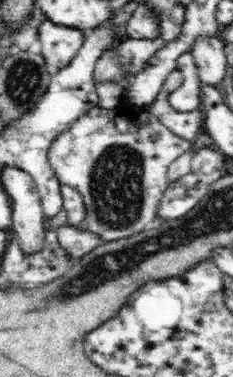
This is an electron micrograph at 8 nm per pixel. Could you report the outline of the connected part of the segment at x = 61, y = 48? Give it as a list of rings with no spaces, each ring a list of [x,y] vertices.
[[[46,20],[37,28],[43,59],[58,70],[66,68],[84,42],[81,30],[56,26]]]

